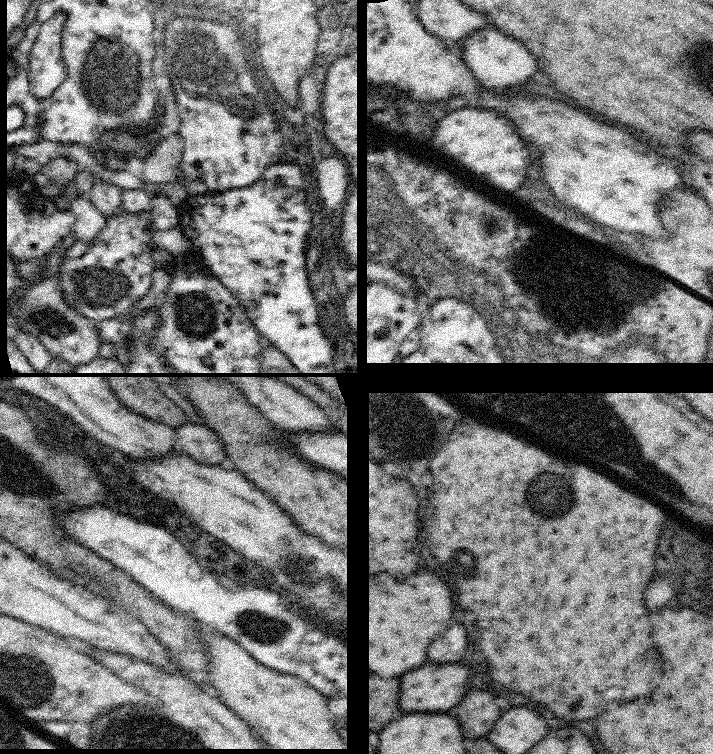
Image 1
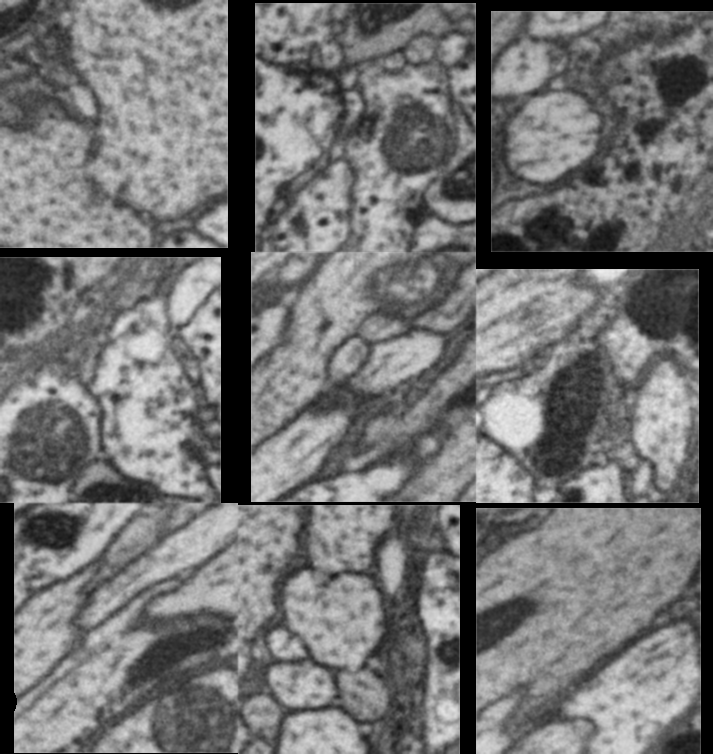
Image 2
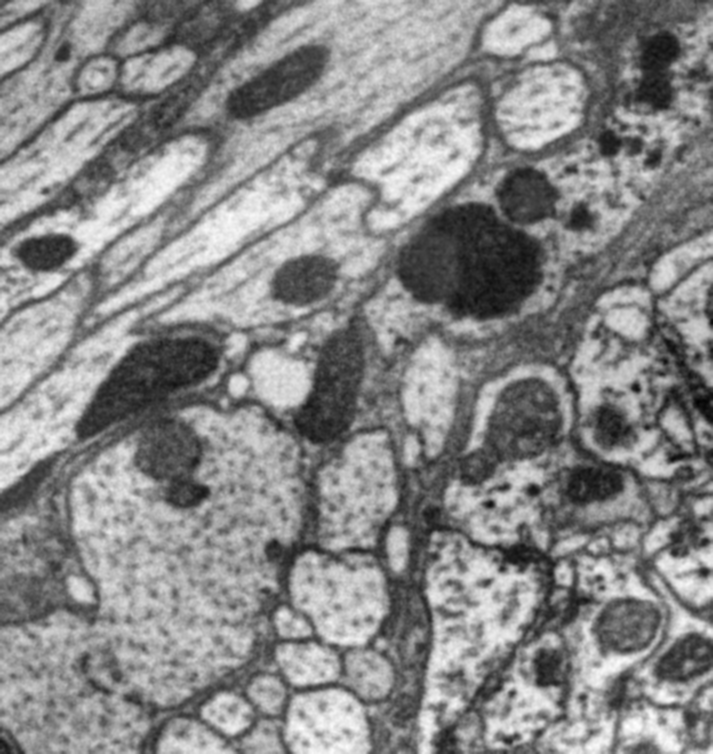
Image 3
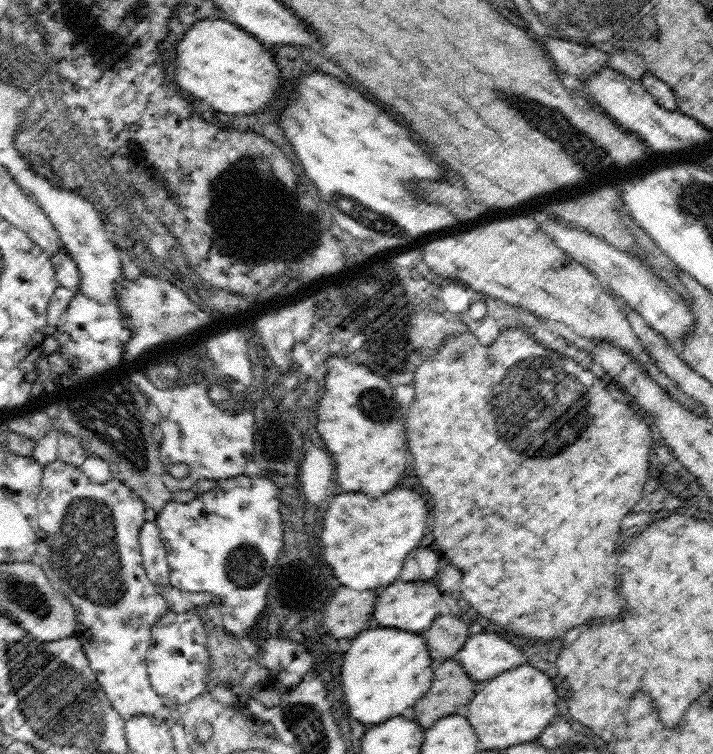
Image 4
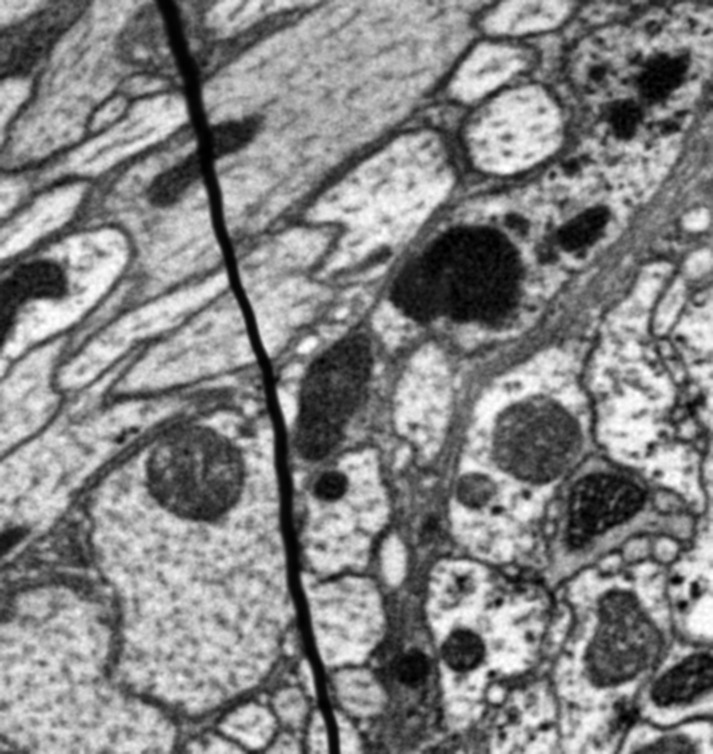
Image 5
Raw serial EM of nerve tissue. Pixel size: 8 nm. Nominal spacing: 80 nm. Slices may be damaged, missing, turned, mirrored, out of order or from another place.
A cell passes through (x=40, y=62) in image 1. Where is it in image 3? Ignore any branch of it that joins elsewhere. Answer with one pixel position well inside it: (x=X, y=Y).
(x=673, y=420)

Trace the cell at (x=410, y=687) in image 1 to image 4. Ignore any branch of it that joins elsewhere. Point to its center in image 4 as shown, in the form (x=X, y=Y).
(x=412, y=606)

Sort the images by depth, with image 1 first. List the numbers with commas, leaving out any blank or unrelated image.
1, 3, 2, 5, 4

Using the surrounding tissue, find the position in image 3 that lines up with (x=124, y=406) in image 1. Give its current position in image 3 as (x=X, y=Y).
(x=177, y=23)

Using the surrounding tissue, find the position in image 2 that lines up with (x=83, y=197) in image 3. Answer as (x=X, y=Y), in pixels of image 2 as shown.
(x=342, y=471)

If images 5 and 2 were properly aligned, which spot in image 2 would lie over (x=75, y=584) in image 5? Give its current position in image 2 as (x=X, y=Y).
(x=52, y=80)

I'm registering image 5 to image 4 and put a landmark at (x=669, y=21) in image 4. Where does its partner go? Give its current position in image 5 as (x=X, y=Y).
(x=91, y=57)

